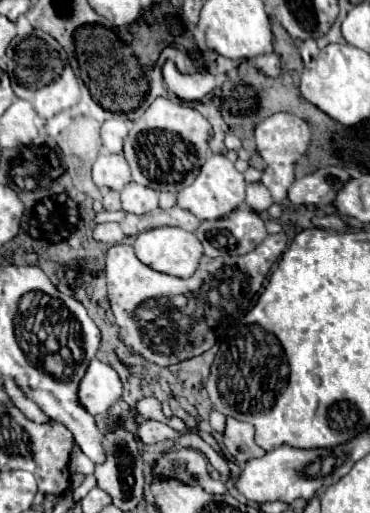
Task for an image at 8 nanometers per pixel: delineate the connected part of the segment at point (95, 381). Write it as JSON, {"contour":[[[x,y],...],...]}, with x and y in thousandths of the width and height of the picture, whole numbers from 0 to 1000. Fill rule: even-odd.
{"contour":[[[246,700],[214,747],[214,789],[246,809],[268,809],[327,778],[327,762],[332,754],[316,723],[268,700]]]}

